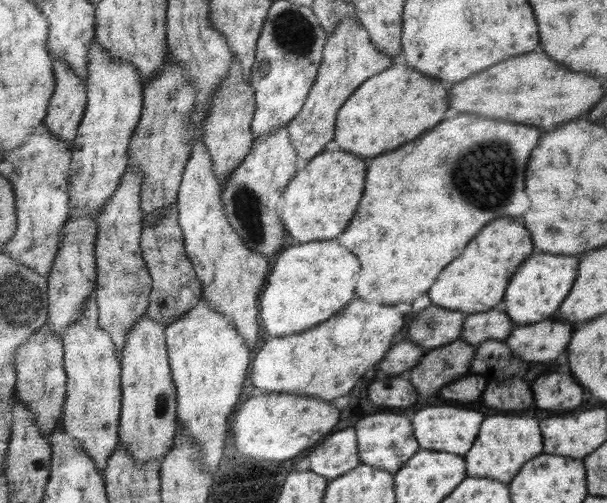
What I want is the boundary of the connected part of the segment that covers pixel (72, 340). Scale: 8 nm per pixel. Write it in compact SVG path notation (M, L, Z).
M97 292L90 295L82 318L75 325L68 326L62 338L64 339L64 363L68 373L68 390L66 406L63 409L62 424L75 439L82 443L82 448L98 464L98 470L103 471L108 466L110 457L118 449L121 436L120 419L122 417L122 363L118 361L117 347L109 331L105 331L99 323L100 309Z

